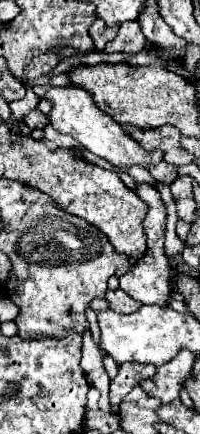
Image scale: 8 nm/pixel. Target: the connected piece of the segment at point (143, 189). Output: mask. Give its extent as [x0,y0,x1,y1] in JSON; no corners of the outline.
[120,183,170,305]

